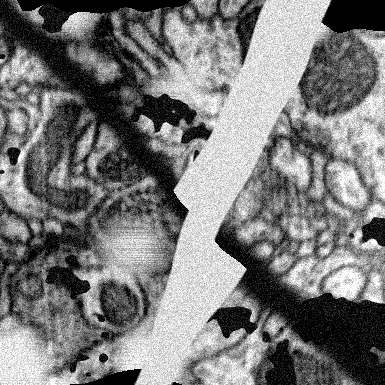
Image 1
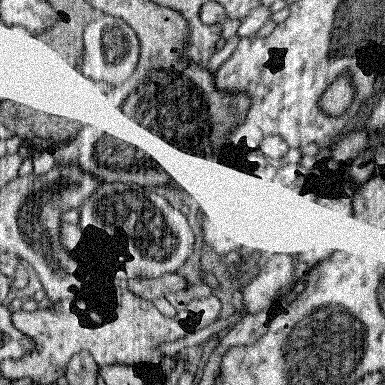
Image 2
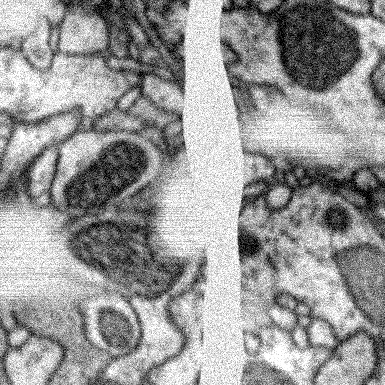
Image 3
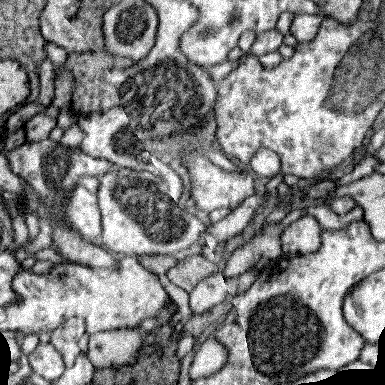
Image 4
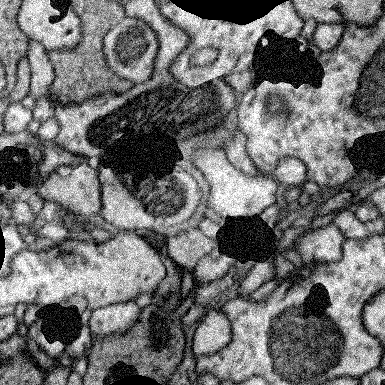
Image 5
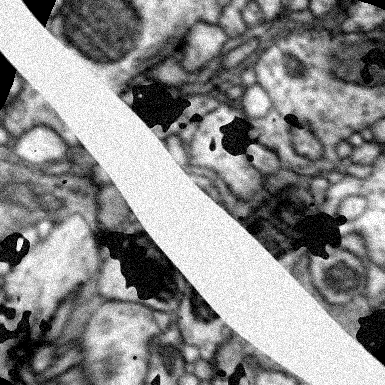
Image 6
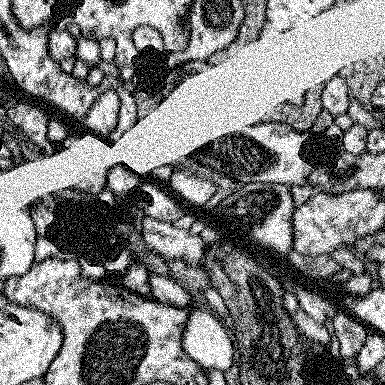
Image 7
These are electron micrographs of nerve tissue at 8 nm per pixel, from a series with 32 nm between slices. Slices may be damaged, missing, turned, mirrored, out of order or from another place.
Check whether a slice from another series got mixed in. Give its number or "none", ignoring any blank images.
none

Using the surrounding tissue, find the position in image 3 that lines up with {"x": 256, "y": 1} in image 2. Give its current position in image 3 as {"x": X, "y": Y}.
{"x": 289, "y": 335}

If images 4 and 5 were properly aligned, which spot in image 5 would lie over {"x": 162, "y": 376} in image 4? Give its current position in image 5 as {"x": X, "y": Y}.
{"x": 164, "y": 352}

